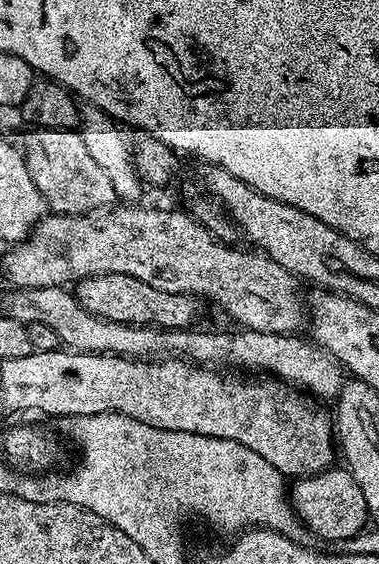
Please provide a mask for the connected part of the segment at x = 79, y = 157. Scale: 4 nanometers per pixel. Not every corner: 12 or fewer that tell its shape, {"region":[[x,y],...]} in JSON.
{"region":[[36,127],[20,142],[51,212],[115,202],[77,130]]}

